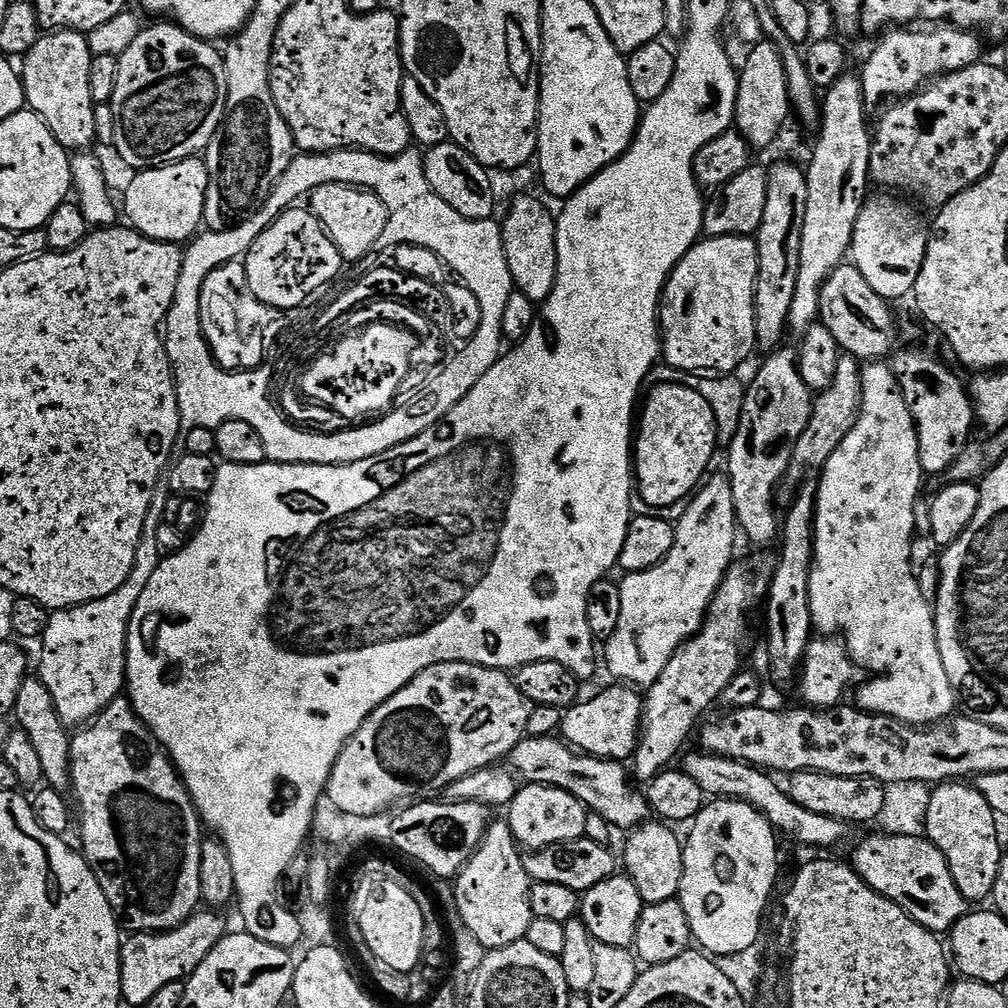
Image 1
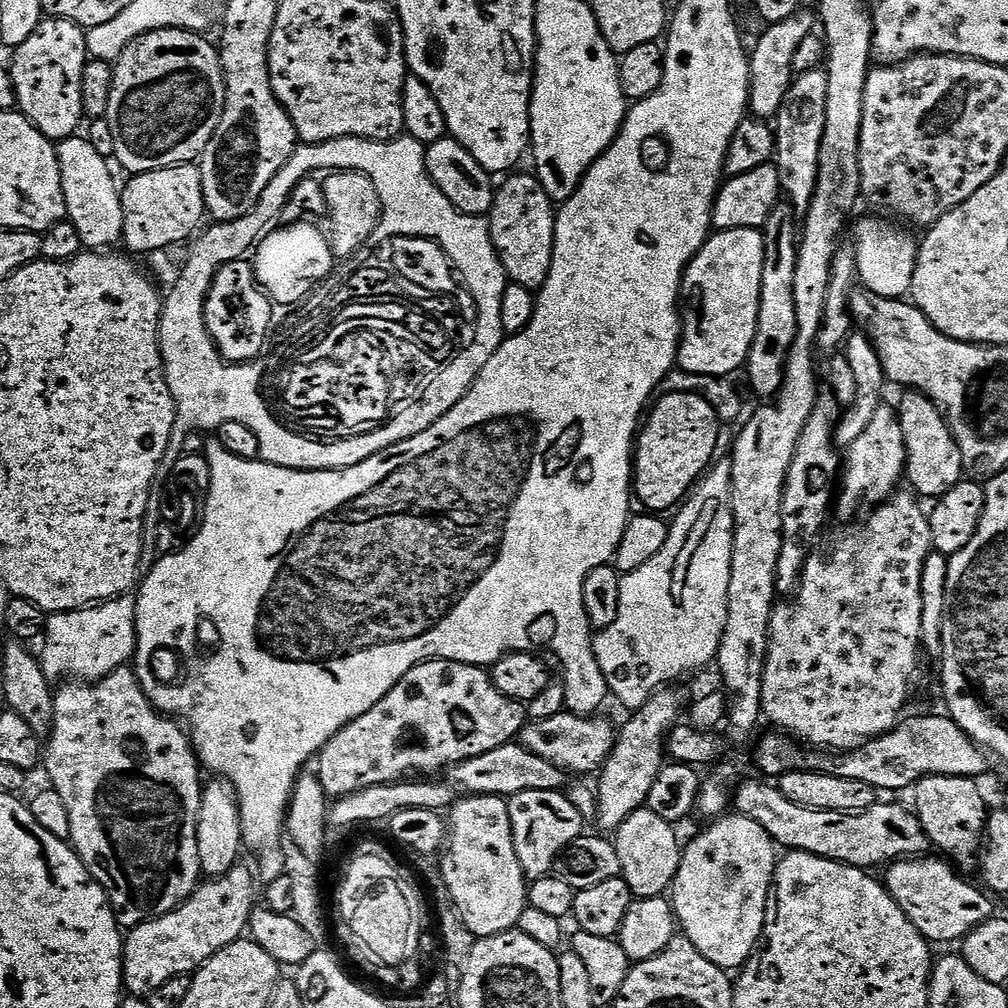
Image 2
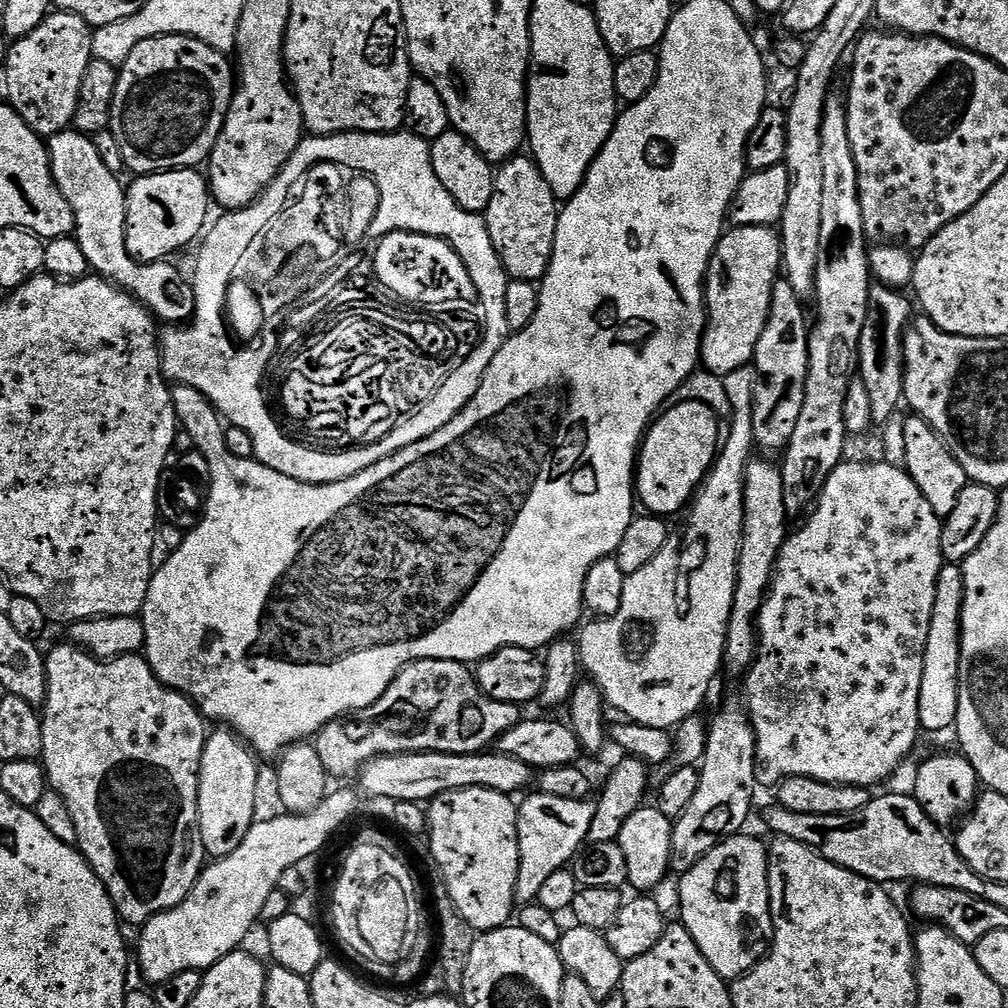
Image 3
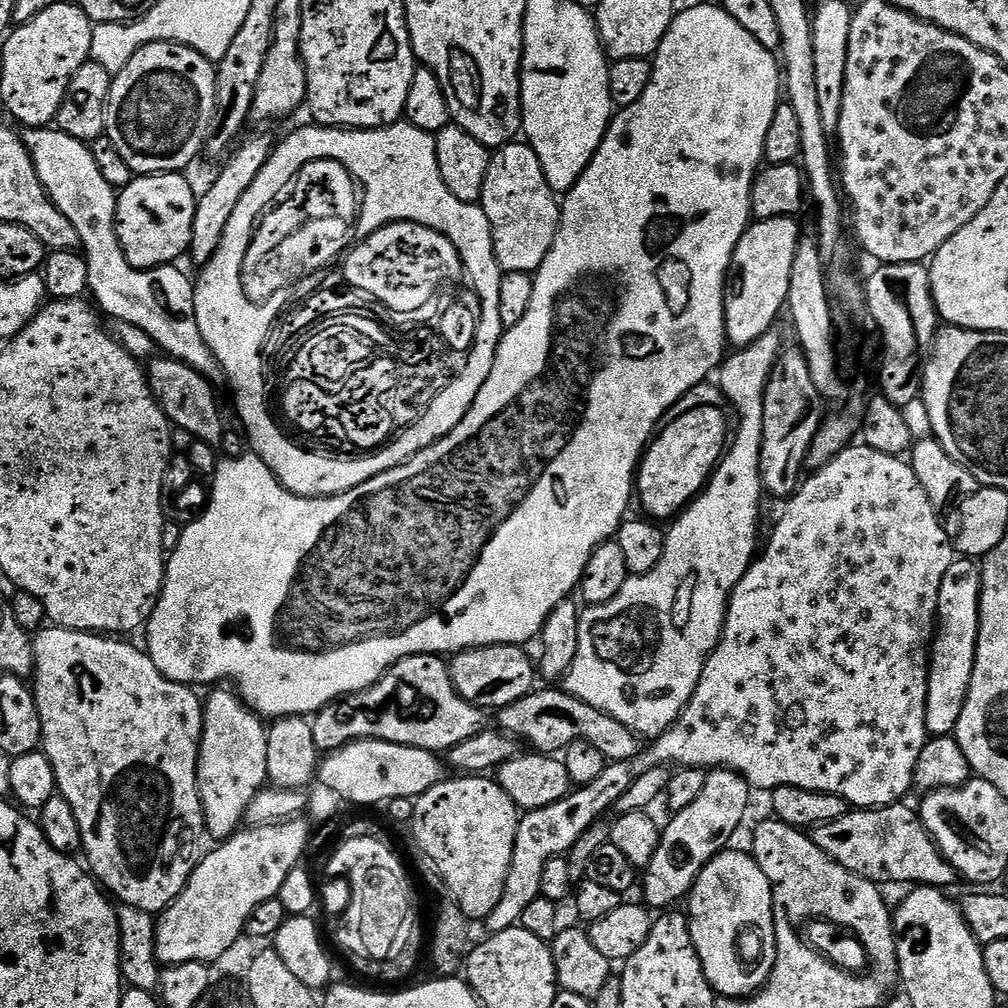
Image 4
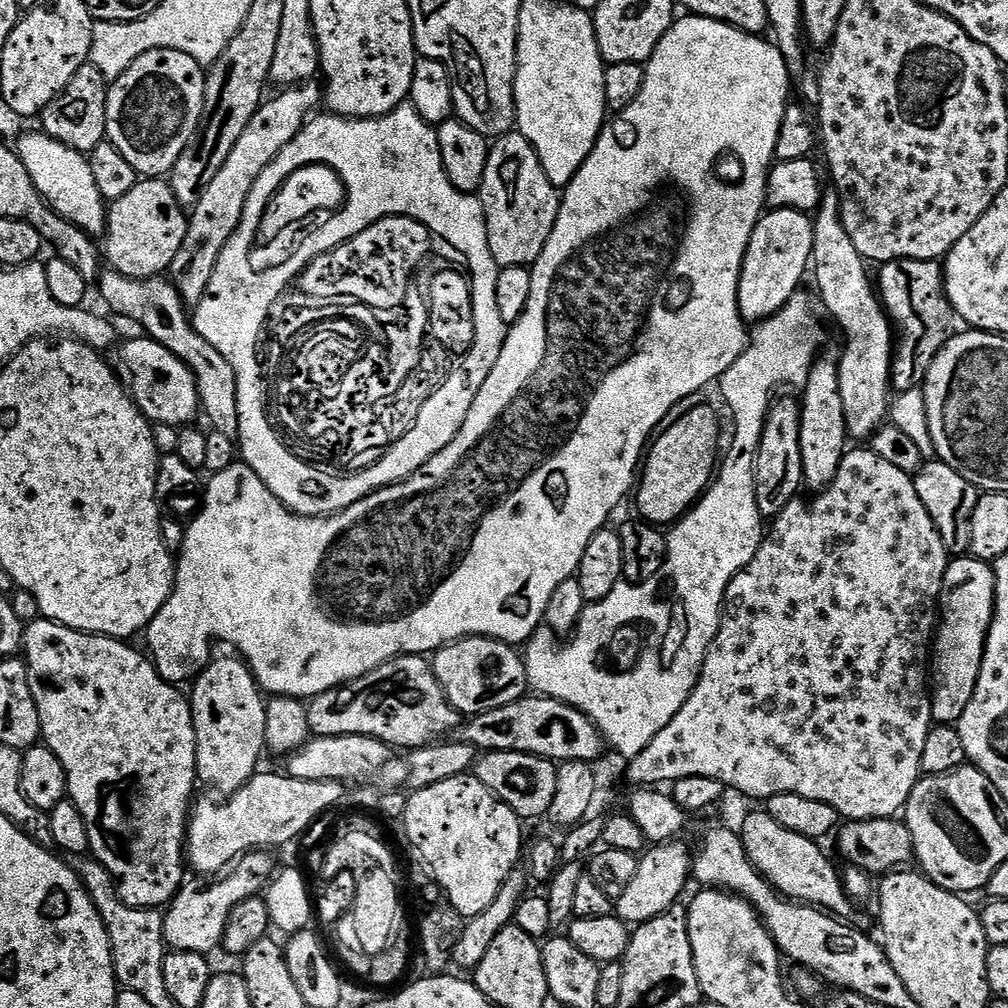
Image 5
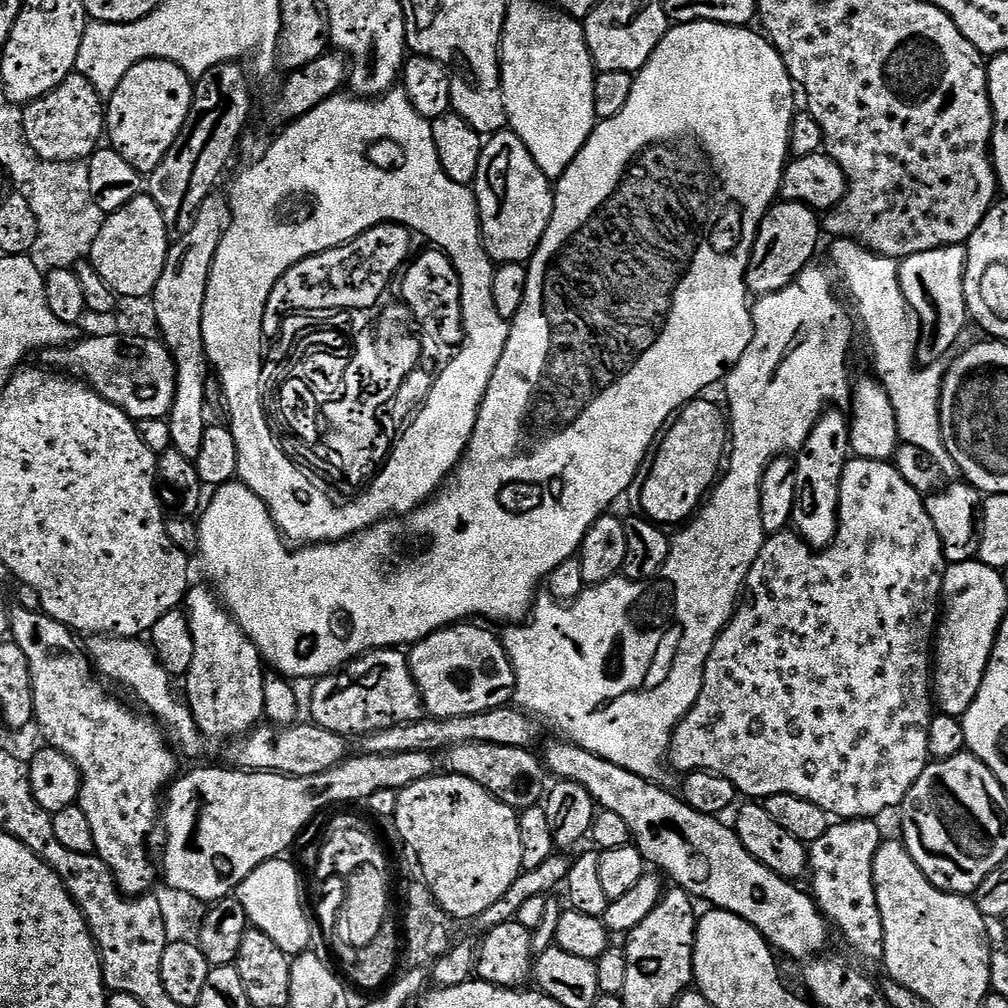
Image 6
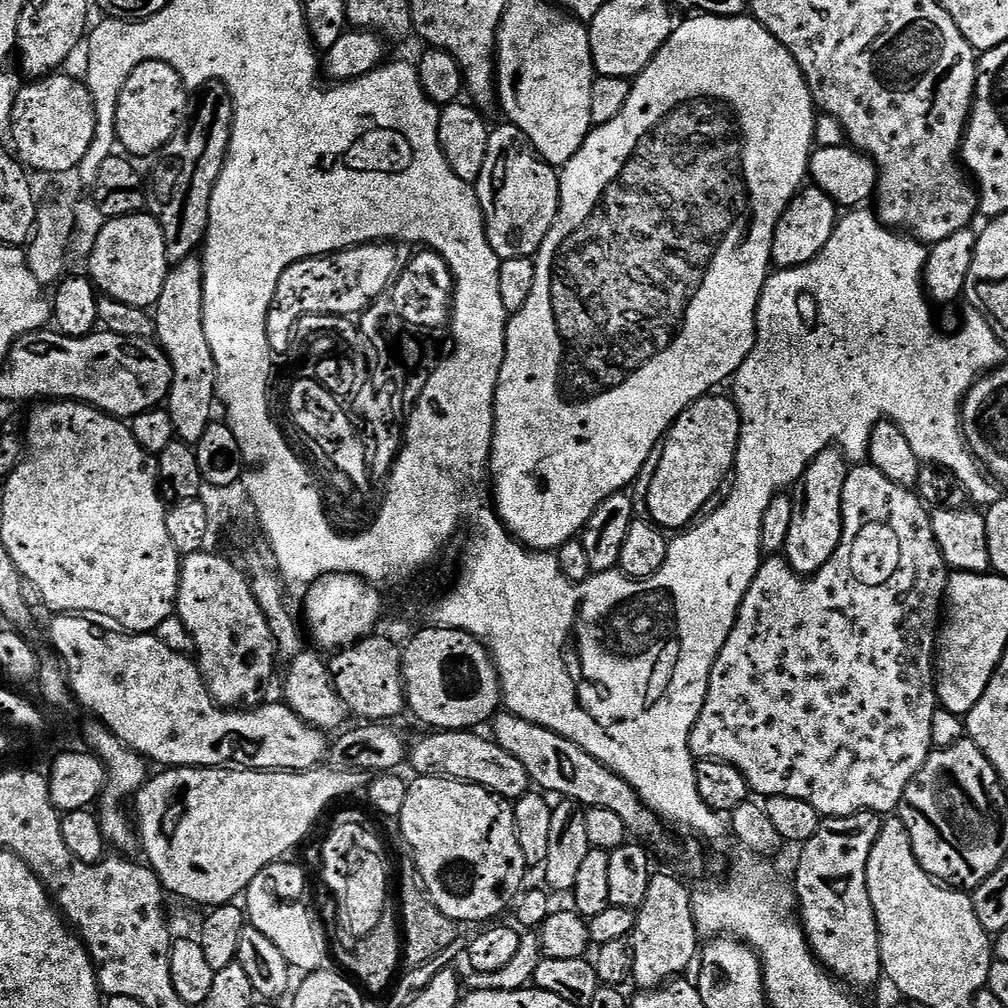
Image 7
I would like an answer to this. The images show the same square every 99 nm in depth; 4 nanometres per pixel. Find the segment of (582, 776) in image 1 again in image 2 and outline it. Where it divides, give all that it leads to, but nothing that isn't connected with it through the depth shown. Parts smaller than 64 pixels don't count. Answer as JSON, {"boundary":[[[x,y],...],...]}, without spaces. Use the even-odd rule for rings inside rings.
{"boundary":[[[518,742],[503,744],[498,746],[498,750],[490,750],[486,754],[463,760],[461,764],[453,764],[446,772],[447,783],[461,793],[505,798],[526,790],[559,792],[565,787],[564,776],[565,769],[554,766],[554,762],[546,762],[546,758],[538,758],[538,754],[532,754]]]}

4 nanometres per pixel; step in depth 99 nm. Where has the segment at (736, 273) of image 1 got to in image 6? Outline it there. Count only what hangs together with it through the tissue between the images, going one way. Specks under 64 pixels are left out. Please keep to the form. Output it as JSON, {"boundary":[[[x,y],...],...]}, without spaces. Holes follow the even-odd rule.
{"boundary":[[[784,200],[777,202],[769,208],[760,223],[760,229],[756,235],[756,241],[752,247],[752,261],[748,263],[748,290],[757,297],[765,296],[771,292],[777,292],[796,280],[799,272],[804,271],[813,263],[812,255],[820,244],[822,237],[822,220],[807,204],[800,204],[796,200]]]}

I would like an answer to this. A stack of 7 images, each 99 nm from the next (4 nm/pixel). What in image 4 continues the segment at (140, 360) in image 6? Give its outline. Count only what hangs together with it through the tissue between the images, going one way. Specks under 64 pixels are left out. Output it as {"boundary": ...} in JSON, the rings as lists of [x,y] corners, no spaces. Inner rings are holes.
{"boundary":[[[171,358],[153,359],[147,365],[148,385],[152,387],[154,398],[161,410],[168,416],[175,427],[186,430],[197,441],[213,446],[221,443],[226,425],[220,421],[220,412],[216,409],[216,398],[212,394],[210,382],[200,376],[190,365]]]}

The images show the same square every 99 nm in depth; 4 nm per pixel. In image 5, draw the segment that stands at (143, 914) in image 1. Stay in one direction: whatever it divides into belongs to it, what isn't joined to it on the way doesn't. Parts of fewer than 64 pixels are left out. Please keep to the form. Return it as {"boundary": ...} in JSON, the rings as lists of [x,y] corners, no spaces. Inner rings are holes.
{"boundary":[[[33,620],[24,629],[23,655],[26,657],[30,690],[34,690],[34,702],[38,702],[40,735],[43,743],[62,762],[62,770],[68,775],[67,799],[78,806],[78,814],[86,821],[86,834],[90,834],[91,855],[111,874],[116,882],[116,893],[126,902],[126,906],[135,908],[163,909],[171,905],[182,885],[185,883],[186,845],[188,842],[188,822],[194,807],[192,791],[198,788],[196,774],[196,739],[194,738],[194,718],[189,697],[180,693],[175,684],[169,684],[158,674],[155,664],[143,651],[131,648],[131,643],[115,636],[97,636],[76,632],[52,620]]]}

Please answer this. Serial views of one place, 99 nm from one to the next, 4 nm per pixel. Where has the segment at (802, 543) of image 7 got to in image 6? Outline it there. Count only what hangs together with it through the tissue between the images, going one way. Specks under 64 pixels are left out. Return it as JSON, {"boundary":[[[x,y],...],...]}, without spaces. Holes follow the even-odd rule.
{"boundary":[[[825,411],[810,430],[796,461],[794,510],[791,527],[814,549],[828,547],[836,539],[840,527],[840,483],[844,467],[850,459],[849,417],[840,412]]]}

